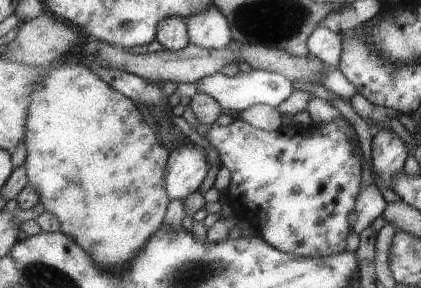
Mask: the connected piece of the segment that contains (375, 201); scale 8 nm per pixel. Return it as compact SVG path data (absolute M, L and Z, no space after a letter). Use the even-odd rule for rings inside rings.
M374 182L365 184L362 189L363 196L359 199L357 212L359 214L357 222L353 228L355 234L362 235L365 230L372 227L376 218L384 215L389 207L387 198L383 196L381 188Z

